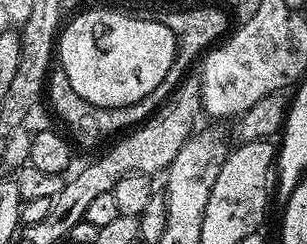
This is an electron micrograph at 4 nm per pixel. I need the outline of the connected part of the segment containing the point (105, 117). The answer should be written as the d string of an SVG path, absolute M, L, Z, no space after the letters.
M178 69L170 70L165 76L165 80L161 80L161 84L157 84L157 88L153 88L153 92L149 92L149 96L137 100L137 104L129 104L121 108L101 108L97 104L89 104L89 100L77 96L77 92L73 92L70 88L62 88L63 90L52 92L51 106L55 109L56 116L67 125L68 131L66 130L66 133L73 139L76 147L99 145L102 147L108 140L146 122L171 95L172 90L179 85L181 81L181 74L179 73Z

